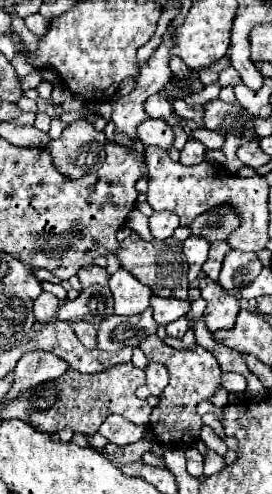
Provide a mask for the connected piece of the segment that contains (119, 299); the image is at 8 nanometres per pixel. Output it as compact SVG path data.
M117 269L117 273L111 275L109 289L113 293L115 315L123 315L123 317L143 313L149 307L149 297L153 295L147 285L139 283L125 269Z

